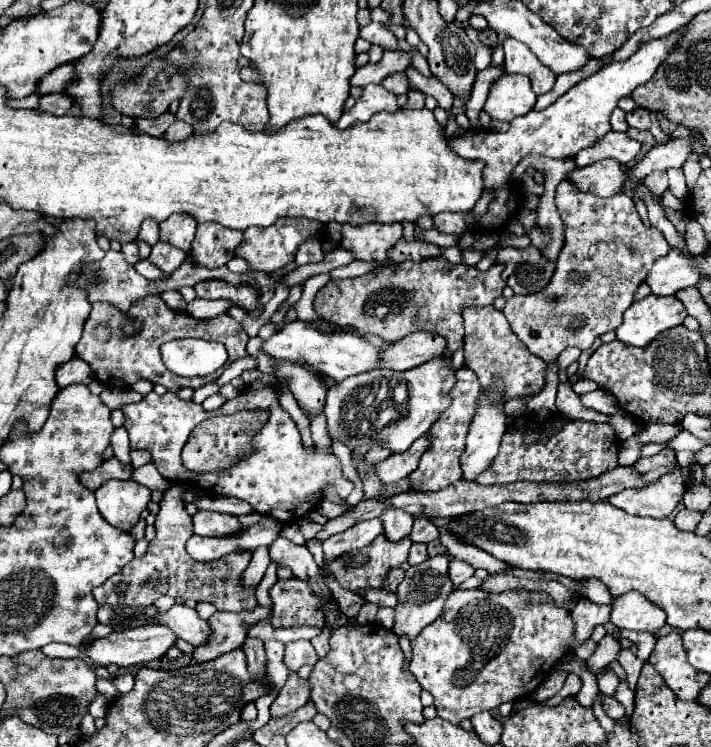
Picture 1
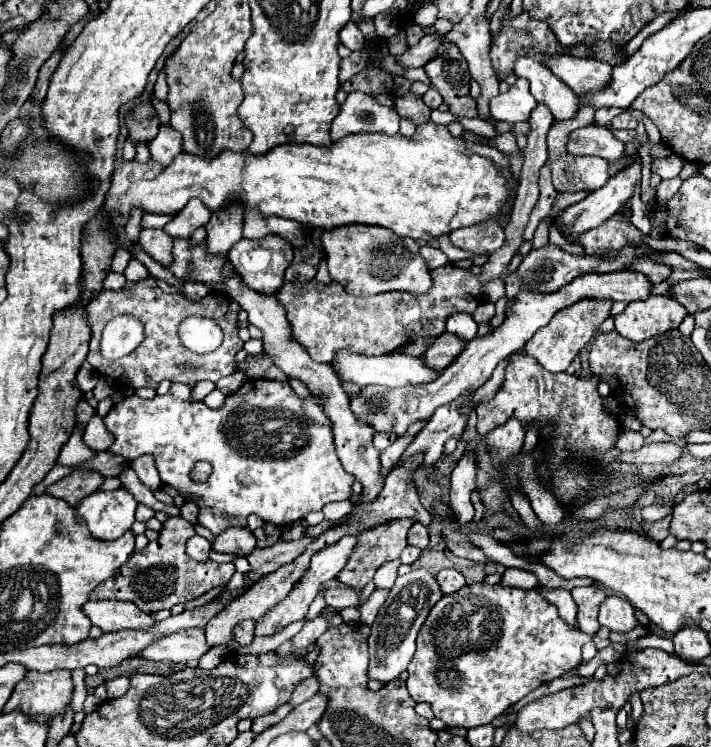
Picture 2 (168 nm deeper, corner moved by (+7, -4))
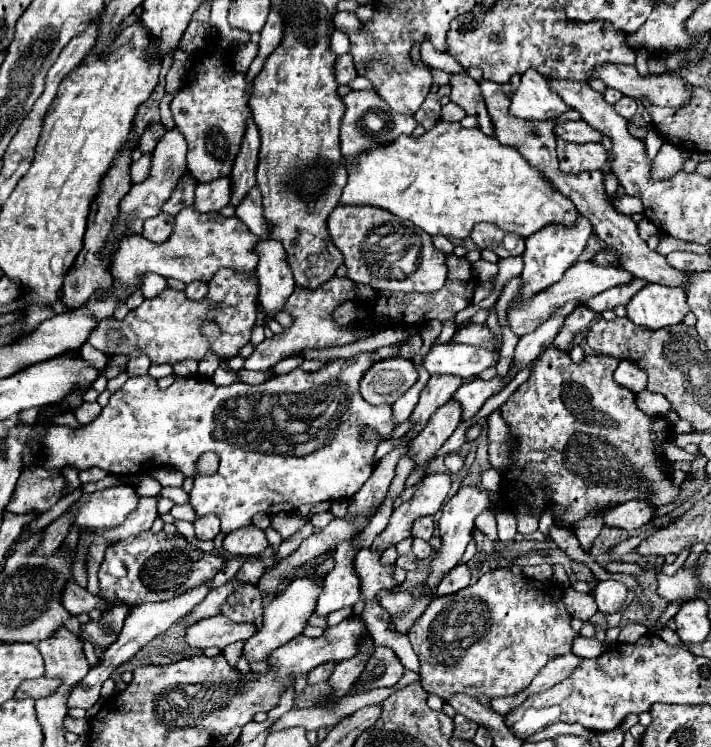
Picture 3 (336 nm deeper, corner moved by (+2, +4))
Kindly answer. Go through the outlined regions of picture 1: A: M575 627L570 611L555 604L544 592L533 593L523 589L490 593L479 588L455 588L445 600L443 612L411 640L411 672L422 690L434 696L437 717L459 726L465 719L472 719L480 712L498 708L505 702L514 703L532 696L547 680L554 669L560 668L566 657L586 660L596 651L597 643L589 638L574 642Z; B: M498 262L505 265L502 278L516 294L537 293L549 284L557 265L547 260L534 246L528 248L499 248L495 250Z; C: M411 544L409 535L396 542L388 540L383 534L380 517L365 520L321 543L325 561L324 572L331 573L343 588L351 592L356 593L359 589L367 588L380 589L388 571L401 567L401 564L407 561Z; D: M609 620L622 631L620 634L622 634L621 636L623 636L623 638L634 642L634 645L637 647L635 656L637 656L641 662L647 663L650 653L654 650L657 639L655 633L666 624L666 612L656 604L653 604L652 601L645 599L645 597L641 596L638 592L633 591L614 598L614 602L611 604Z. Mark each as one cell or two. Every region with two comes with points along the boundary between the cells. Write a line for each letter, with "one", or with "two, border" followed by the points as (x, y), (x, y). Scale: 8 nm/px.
A: one
B: one
C: two, border (382, 533), (360, 549), (352, 550), (325, 563)
D: two, border (621, 630), (625, 628), (654, 633)

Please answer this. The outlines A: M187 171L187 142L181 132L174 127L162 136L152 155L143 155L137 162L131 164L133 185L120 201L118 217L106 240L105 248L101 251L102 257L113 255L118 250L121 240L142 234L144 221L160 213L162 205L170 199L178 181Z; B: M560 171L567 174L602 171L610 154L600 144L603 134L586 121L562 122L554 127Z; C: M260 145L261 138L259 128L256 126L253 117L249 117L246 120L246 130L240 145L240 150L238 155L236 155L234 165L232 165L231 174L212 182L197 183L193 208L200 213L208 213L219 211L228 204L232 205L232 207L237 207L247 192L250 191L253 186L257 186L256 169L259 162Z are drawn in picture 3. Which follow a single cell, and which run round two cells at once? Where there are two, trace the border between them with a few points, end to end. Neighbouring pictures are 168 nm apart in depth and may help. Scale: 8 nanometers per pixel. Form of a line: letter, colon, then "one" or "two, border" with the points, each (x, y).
A: two, border (151, 155), (147, 175), (142, 181), (133, 183)
B: two, border (557, 139), (561, 138), (572, 142), (599, 143)
C: two, border (229, 175), (231, 183), (229, 203)

